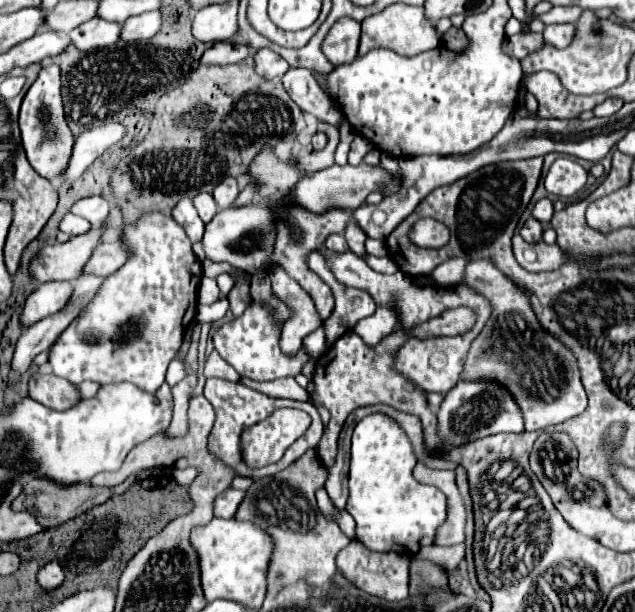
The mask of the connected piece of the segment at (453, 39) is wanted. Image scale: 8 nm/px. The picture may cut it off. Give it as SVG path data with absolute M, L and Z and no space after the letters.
M450 28L444 36L442 36L442 44L452 48L452 50L464 50L464 46L468 46L468 38L460 28Z

